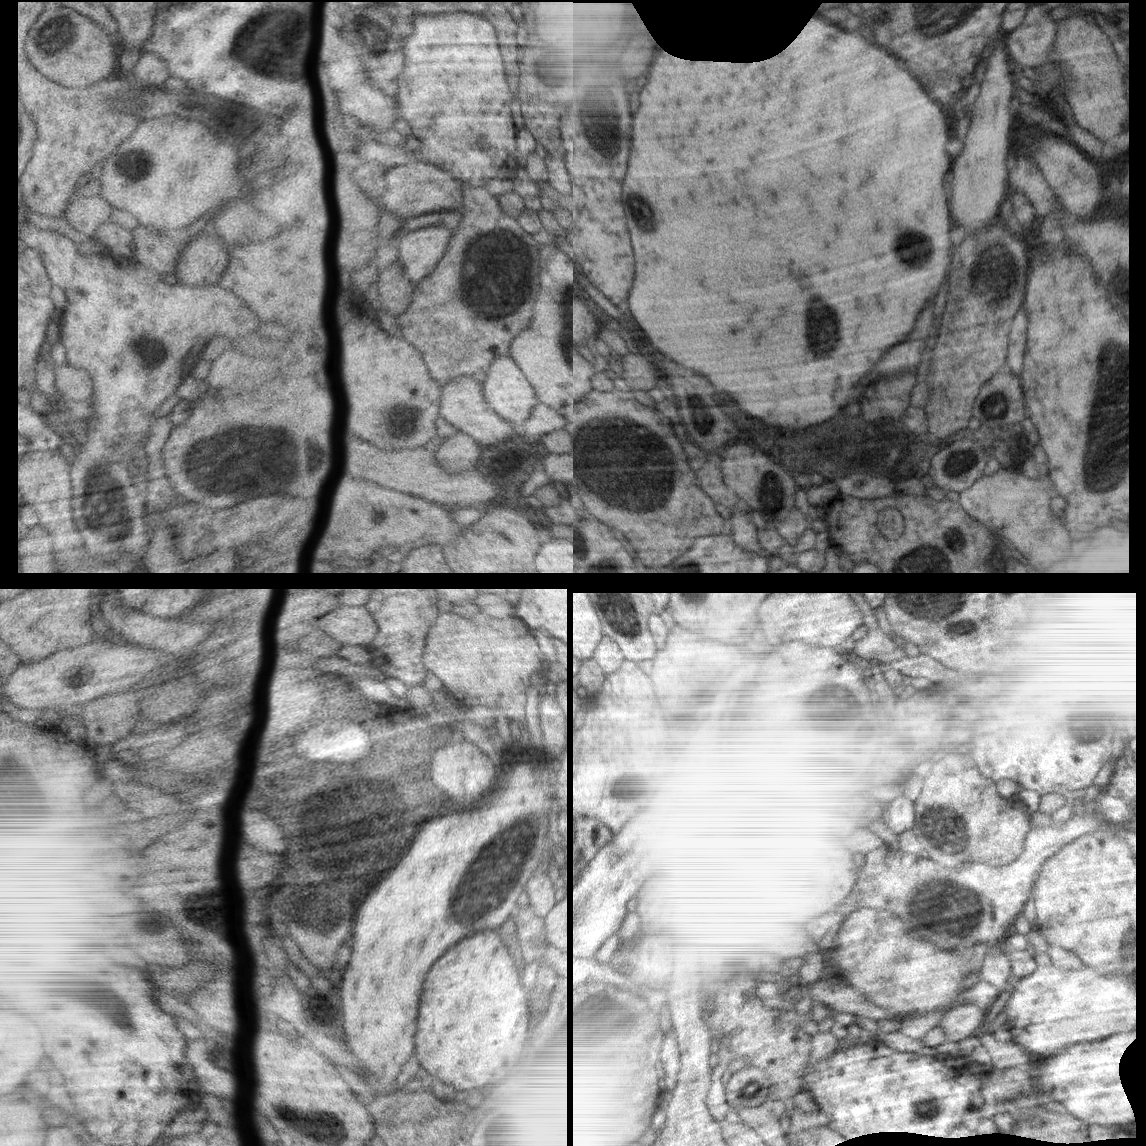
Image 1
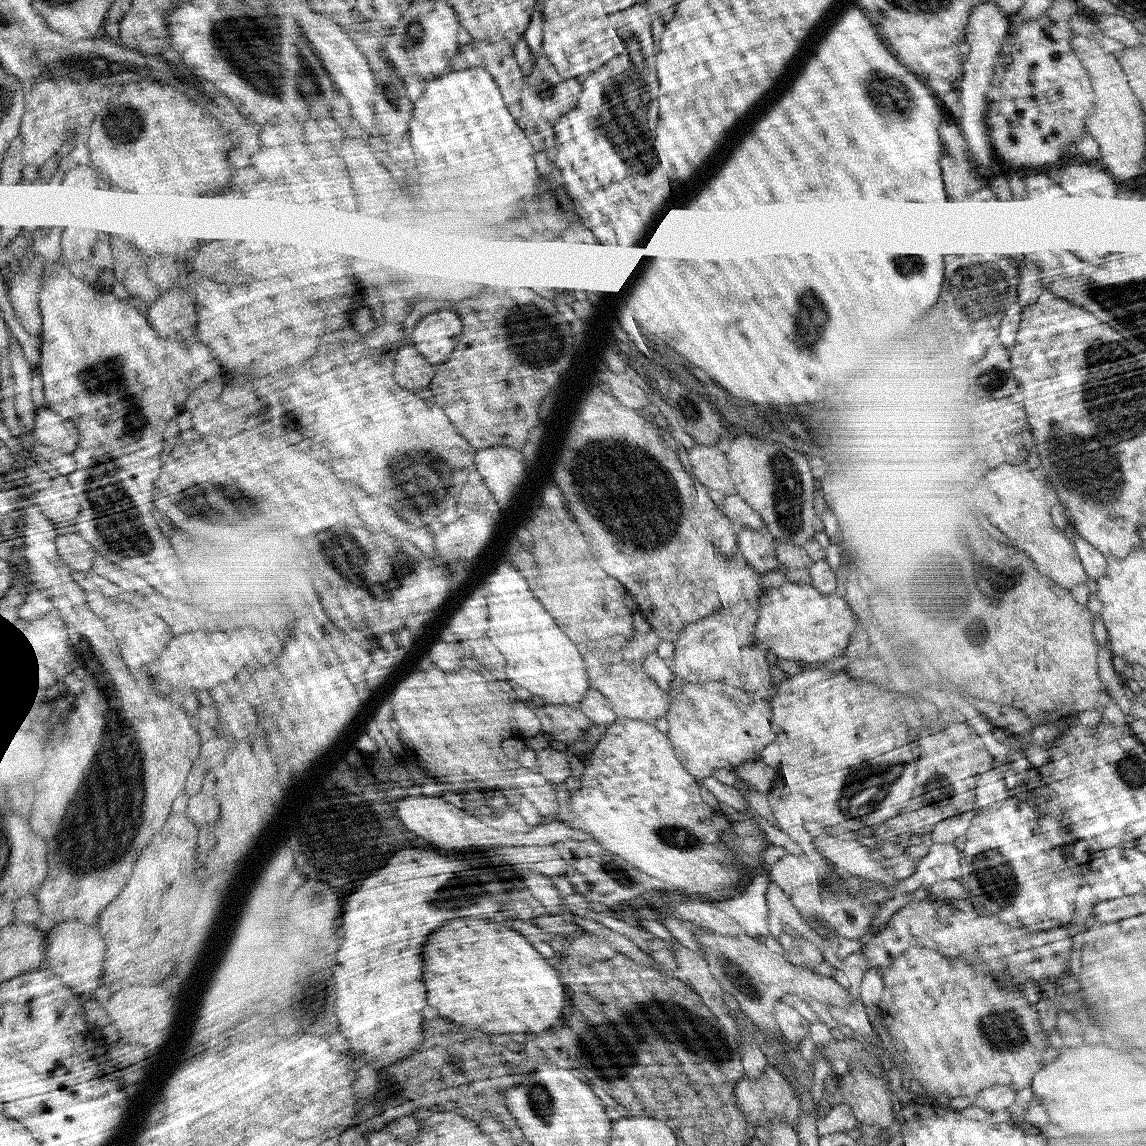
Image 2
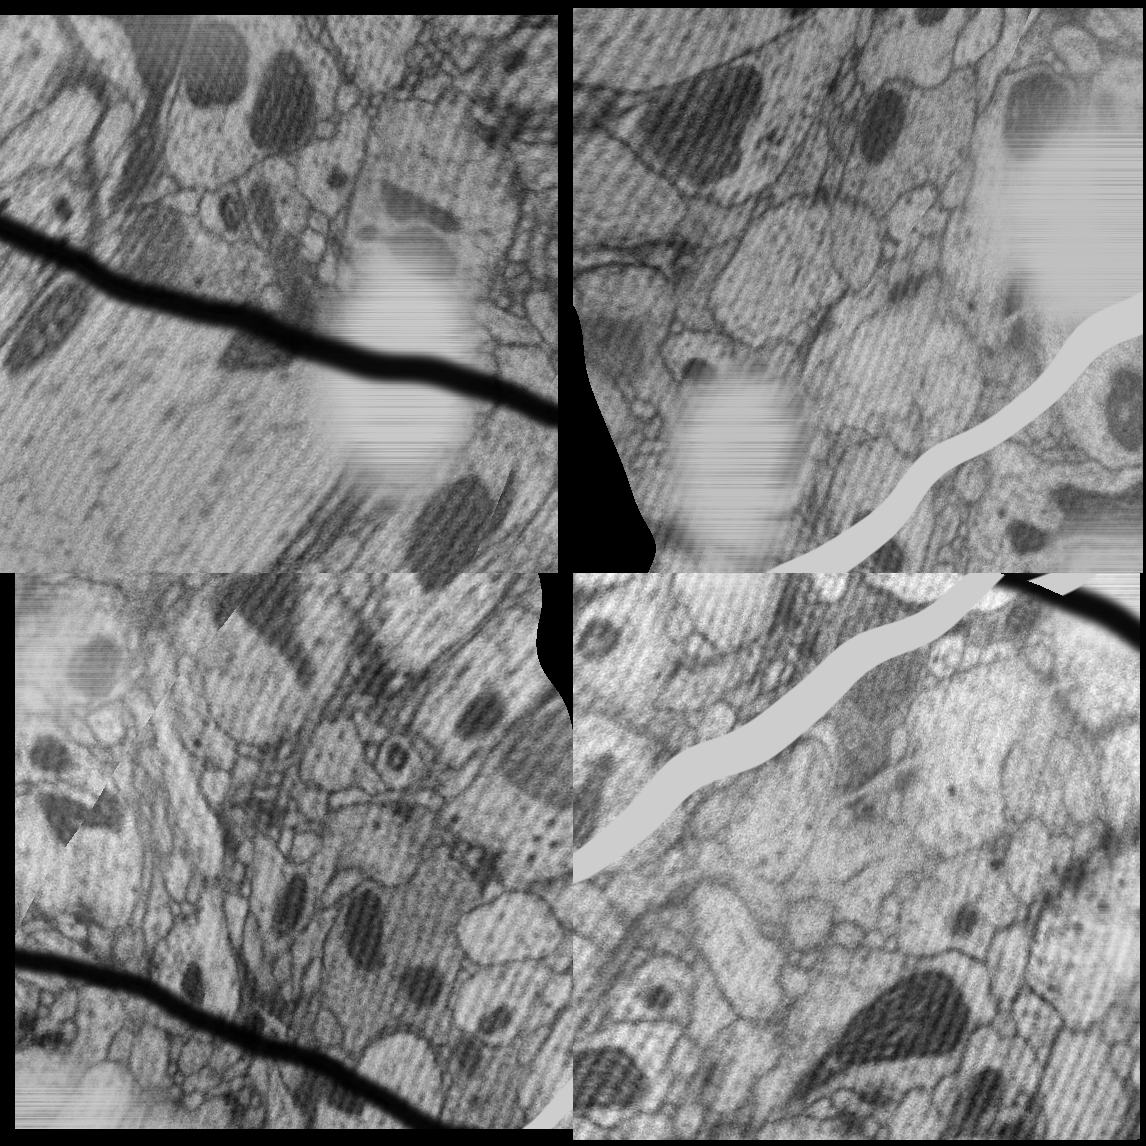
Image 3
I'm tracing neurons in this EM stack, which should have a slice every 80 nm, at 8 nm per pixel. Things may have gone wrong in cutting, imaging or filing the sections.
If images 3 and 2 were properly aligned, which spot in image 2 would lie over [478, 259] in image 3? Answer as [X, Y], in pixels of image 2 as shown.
[933, 642]

